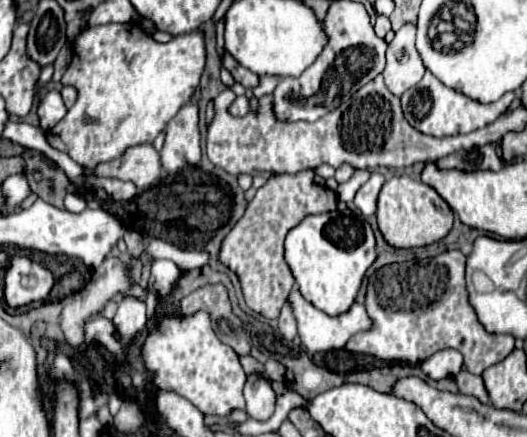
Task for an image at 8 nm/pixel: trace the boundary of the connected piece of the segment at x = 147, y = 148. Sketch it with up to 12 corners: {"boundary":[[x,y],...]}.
{"boundary":[[150,143],[96,165],[100,177],[132,181],[146,191],[164,169]]}

